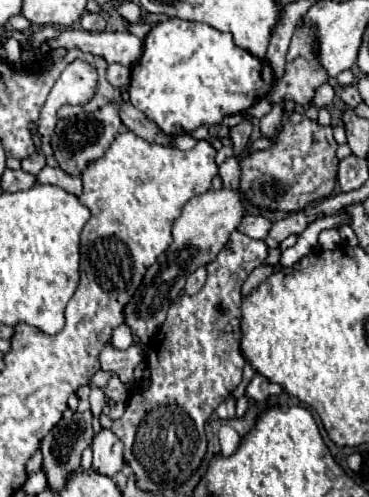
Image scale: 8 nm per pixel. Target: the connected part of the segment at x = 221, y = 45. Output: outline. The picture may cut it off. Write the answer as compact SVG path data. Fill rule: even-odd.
M165 19L151 27L147 37L143 39L143 53L131 65L131 81L129 81L129 97L133 107L137 107L147 119L157 123L165 135L183 135L193 129L207 125L215 127L227 115L243 113L259 99L267 97L273 89L275 75L267 61L249 55L249 51L237 47L229 33L217 31L207 23L183 21L183 19Z

